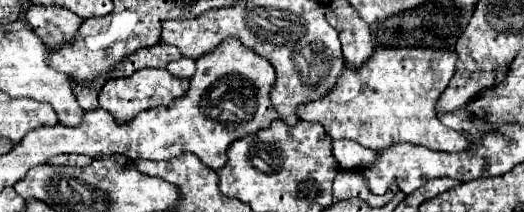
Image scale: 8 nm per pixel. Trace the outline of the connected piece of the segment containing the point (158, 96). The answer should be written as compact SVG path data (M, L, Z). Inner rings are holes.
M140 69L138 73L134 73L130 77L108 81L102 87L102 91L98 95L98 101L100 101L102 109L110 111L114 115L114 119L120 125L124 125L124 123L132 121L142 111L148 111L148 109L154 109L154 107L160 107L160 105L162 107L172 105L176 99L180 99L188 91L188 87L190 87L188 79L174 77L166 69Z

